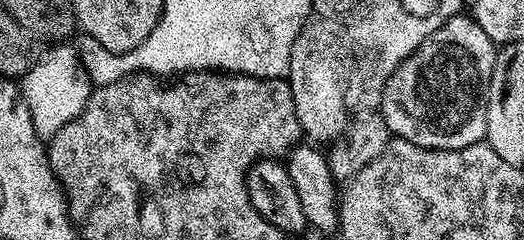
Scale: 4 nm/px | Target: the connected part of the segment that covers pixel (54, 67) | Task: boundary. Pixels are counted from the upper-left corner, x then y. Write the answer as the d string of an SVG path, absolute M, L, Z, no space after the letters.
M58 45L55 51L50 51L46 56L39 58L25 75L20 79L20 94L28 105L32 125L39 140L53 139L68 121L72 121L84 109L88 101L92 84L84 65L80 61L77 50L70 45Z

